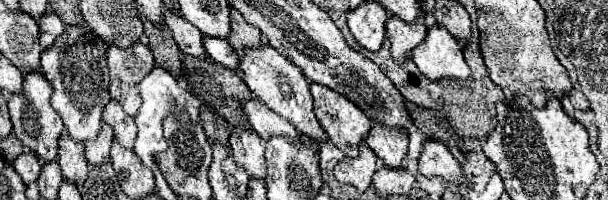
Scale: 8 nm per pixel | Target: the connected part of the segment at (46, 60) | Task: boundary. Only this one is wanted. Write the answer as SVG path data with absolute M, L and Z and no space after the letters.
M65 26L65 32L57 36L51 48L41 52L41 70L53 84L53 108L61 114L63 124L73 140L85 142L97 138L101 126L101 114L109 96L109 72L107 72L107 44L91 32L89 26Z

